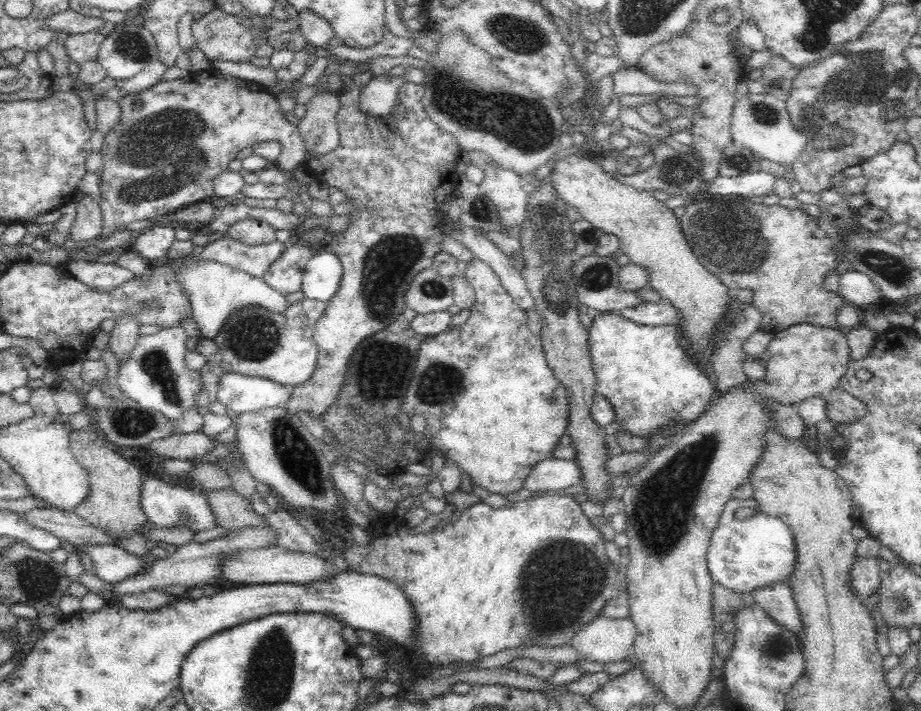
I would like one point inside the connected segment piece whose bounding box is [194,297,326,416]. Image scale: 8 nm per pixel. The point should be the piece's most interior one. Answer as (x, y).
(255, 341)

